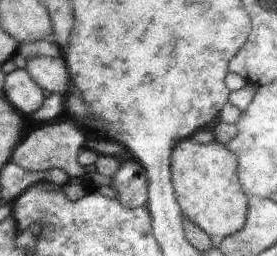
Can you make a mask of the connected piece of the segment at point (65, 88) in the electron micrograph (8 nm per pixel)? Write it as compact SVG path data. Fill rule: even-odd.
M36 56L27 62L25 70L42 90L50 94L57 93L64 98L71 88L72 76L63 56L56 58Z

